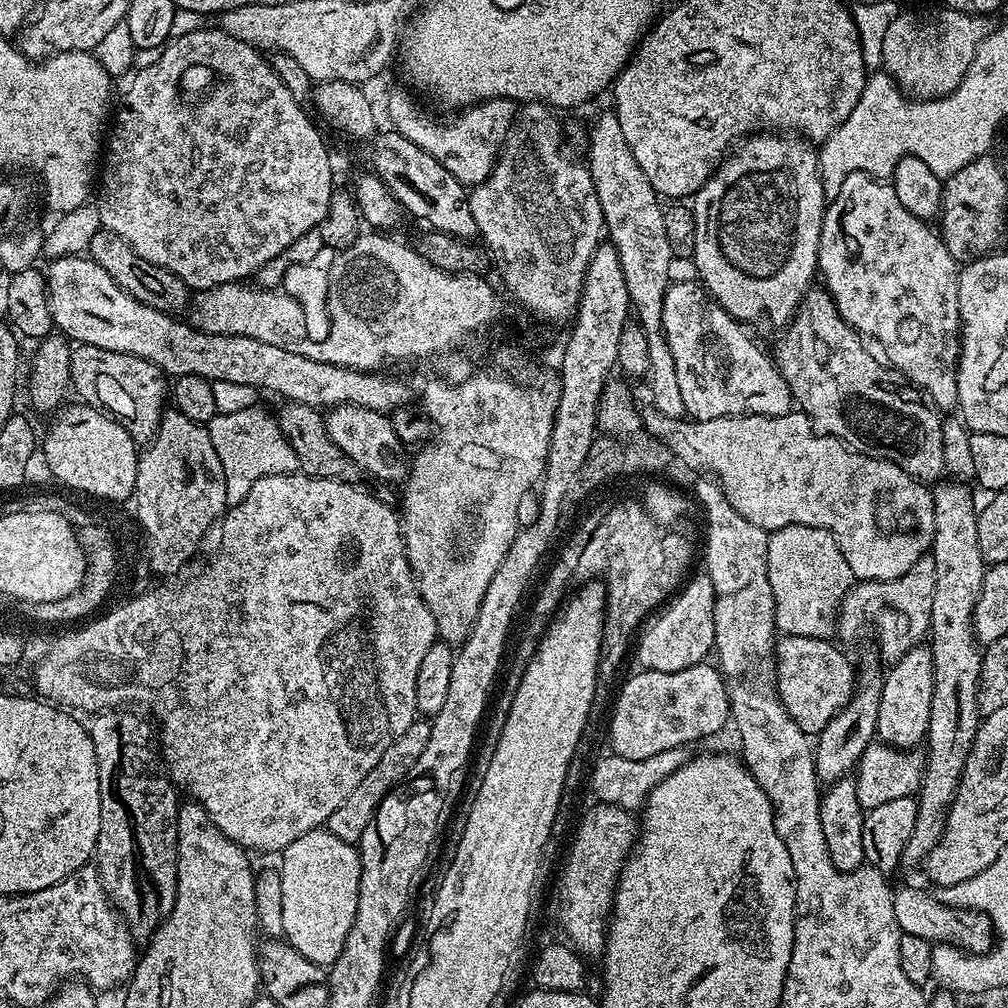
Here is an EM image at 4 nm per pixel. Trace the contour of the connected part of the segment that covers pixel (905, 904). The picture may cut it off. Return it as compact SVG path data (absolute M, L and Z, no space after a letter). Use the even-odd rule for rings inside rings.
M914 886L897 887L893 891L894 916L898 919L901 933L915 934L937 943L953 943L973 955L985 955L994 944L992 921L983 913L968 910L957 912L951 905L943 904L937 897Z

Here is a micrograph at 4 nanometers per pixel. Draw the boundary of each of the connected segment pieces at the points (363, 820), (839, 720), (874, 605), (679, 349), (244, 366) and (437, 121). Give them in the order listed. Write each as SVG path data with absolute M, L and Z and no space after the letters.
M417 718L408 727L406 734L399 736L388 747L386 754L382 754L382 758L378 758L378 766L374 766L374 770L370 770L370 774L366 774L366 778L362 778L362 782L358 782L358 790L354 790L354 794L350 794L350 798L346 798L346 802L342 802L342 806L338 806L338 810L334 810L334 814L330 814L326 825L327 831L342 838L342 842L359 845L362 834L366 830L366 826L370 826L382 798L386 798L389 790L407 776L408 771L414 766L414 762L418 762L418 754L422 754L426 742L430 742L431 729L431 723L427 719Z
M861 667L852 699L844 707L844 711L839 712L830 722L826 722L826 726L818 733L818 739L814 744L814 755L816 779L821 785L836 784L845 779L859 765L860 756L866 750L866 746L877 739L876 723L878 722L878 706L884 689L884 678L883 671Z
M925 554L907 574L898 580L865 580L853 583L852 589L840 602L835 631L844 640L856 640L871 628L876 632L880 656L887 662L901 660L929 635L932 626L934 578L936 567L931 555Z
M680 280L672 282L665 290L664 305L662 306L662 326L665 332L666 342L669 344L670 354L674 358L674 367L677 370L678 385L682 392L682 401L685 403L685 410L693 421L713 420L714 418L722 418L723 416L784 416L787 412L793 411L794 401L792 391L788 389L788 384L784 380L779 368L776 367L773 357L768 356L747 336L745 325L741 321L735 320L725 308L721 308L715 303L707 291L699 283L691 284L688 280Z
M77 254L75 256L57 256L51 261L52 264L46 268L46 279L48 281L48 309L52 315L53 325L69 341L76 344L89 344L90 346L98 346L102 350L110 350L111 352L125 352L126 354L134 354L138 358L146 358L146 362L154 362L162 371L165 377L175 378L182 375L200 375L211 382L218 382L221 380L224 384L249 384L252 388L265 388L268 392L277 392L278 395L284 396L285 401L293 404L305 404L311 408L329 409L335 408L338 404L353 404L354 406L366 406L366 410L374 410L375 412L383 412L390 414L395 408L402 408L413 403L412 392L400 380L395 380L392 376L380 376L379 371L369 370L367 372L360 372L357 368L339 368L333 364L326 362L318 362L314 358L306 358L302 354L294 354L290 350L282 350L282 346L270 346L270 342L258 342L258 338L246 338L245 336L219 336L213 332L202 332L198 328L192 327L191 323L184 324L175 315L160 312L156 308L146 306L142 302L135 300L133 296L129 296L127 292L120 289L114 282L114 278L110 278L110 274L106 274L106 270L102 270L102 266L98 266L91 258L84 254Z
M407 87L404 88L396 88L388 96L388 120L392 123L389 125L395 132L402 134L402 138L410 138L410 142L414 142L414 146L422 146L422 150L426 150L426 154L434 154L434 158L438 158L438 162L442 162L442 166L446 166L446 170L450 170L450 174L454 174L454 178L458 178L458 182L462 182L465 186L481 184L491 174L492 168L496 164L496 157L499 156L500 150L504 146L504 139L508 137L508 131L512 128L518 115L517 101L503 98L481 100L478 104L469 104L448 114L452 116L435 116L434 113L427 112L411 96L413 93Z

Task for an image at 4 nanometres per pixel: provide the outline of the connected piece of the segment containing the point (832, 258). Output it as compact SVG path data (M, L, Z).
M851 172L842 182L842 190L827 201L818 246L819 275L823 287L832 295L840 317L861 337L873 336L888 351L891 367L927 394L941 410L958 405L956 369L960 367L960 303L958 261L946 250L943 239L932 232L894 194L891 183Z

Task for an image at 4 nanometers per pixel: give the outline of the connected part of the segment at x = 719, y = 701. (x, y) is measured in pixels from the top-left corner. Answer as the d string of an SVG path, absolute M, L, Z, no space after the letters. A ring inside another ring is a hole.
M705 662L682 671L641 669L619 687L614 714L608 720L611 753L628 760L644 760L718 733L731 719L726 681L715 666Z

